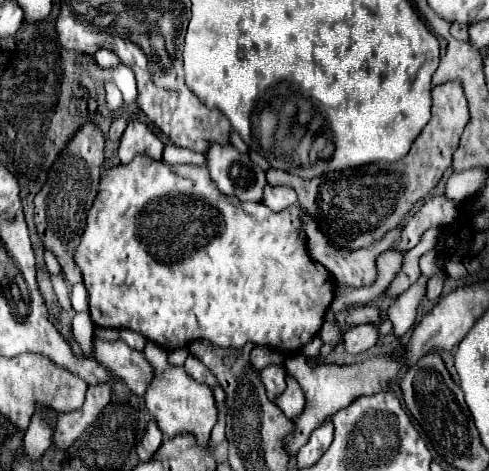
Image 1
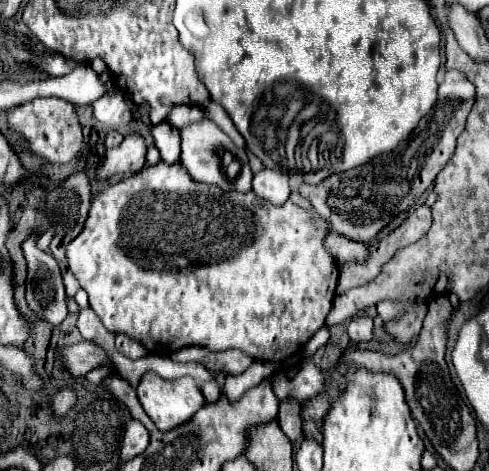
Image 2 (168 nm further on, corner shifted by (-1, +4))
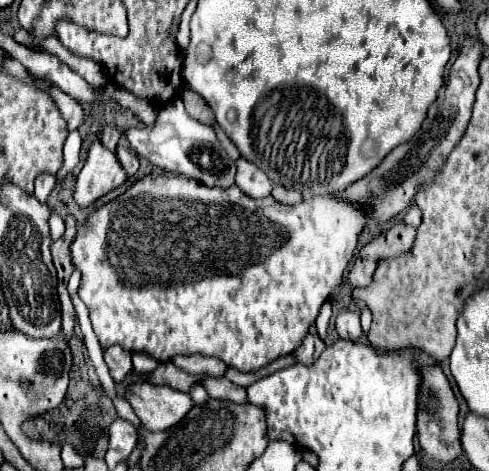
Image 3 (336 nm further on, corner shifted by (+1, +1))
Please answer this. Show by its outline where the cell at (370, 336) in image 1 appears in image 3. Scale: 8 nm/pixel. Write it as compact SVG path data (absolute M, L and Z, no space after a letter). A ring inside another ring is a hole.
M343 311L335 319L335 329L341 339L357 341L363 335L361 323L359 323L359 313L357 311Z

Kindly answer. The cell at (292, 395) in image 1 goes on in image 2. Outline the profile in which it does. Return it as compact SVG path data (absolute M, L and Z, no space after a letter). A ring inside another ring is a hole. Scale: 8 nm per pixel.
M285 398L279 406L279 416L277 416L283 432L291 436L293 448L297 450L299 444L303 442L303 432L301 432L301 404L295 398Z

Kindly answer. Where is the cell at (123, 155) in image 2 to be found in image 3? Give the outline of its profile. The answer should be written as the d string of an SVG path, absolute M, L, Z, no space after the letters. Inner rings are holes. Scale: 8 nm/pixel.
M97 139L87 155L87 161L77 177L73 201L79 207L89 207L99 197L107 195L121 183L125 183L127 175L123 167L119 165L115 153L111 153L107 147L103 147L101 139Z

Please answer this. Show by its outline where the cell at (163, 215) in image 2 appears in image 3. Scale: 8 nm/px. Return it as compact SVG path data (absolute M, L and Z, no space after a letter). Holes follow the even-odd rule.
M147 175L139 179L133 187L129 187L121 197L117 197L115 201L103 205L101 209L89 215L85 225L81 225L77 231L77 237L71 245L71 257L73 265L81 271L79 295L89 309L93 331L103 349L111 345L121 345L125 351L143 351L153 359L157 359L159 363L171 361L175 355L201 353L201 355L219 357L227 367L235 367L243 373L253 373L263 369L271 361L293 353L301 345L309 325L315 323L321 305L329 299L333 289L341 285L343 271L353 259L359 235L367 227L367 221L369 221L367 211L361 205L355 205L345 199L335 199L331 195L303 199L301 203L289 207L273 201L273 197L265 199L247 197L245 193L241 193L241 189L237 189L237 185L221 189L221 187L207 187L203 183L185 177Z

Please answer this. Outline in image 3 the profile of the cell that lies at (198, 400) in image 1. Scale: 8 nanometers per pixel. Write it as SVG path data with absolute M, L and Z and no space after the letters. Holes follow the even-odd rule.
M135 381L129 385L125 399L141 419L141 425L153 433L177 425L193 407L189 393L171 389L169 385L153 385L149 381Z

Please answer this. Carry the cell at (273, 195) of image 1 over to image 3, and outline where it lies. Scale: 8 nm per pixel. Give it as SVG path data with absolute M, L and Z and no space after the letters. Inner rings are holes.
M239 157L237 159L237 175L235 175L235 185L249 197L261 199L261 197L269 197L273 183L269 181L269 177L253 163L249 163L247 159Z

